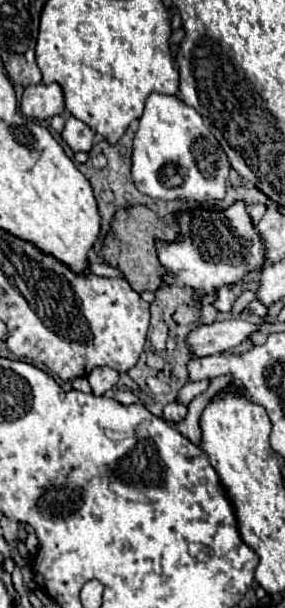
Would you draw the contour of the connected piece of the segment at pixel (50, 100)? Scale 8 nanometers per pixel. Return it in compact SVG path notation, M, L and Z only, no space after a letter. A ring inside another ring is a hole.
M37 84L27 86L20 102L20 111L35 118L35 120L49 120L57 114L65 114L65 100L63 90L59 84Z

